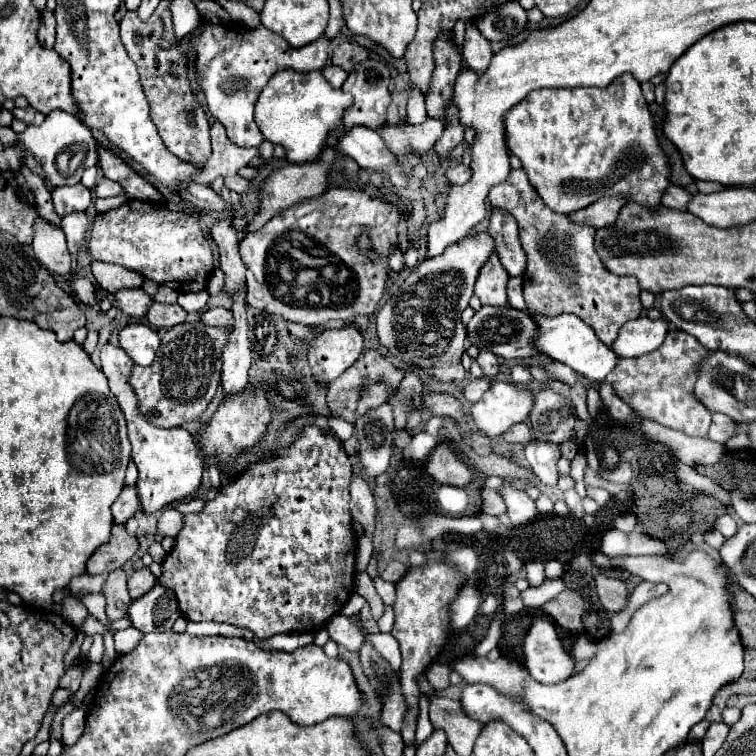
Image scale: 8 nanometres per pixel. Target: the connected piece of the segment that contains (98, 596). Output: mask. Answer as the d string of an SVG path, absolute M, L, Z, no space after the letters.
M85 593L82 597L76 597L76 599L81 601L88 612L103 624L110 623L105 613L106 599L102 593Z

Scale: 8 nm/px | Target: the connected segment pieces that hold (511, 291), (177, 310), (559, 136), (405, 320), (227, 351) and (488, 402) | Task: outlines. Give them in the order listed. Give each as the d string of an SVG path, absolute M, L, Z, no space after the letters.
M514 277L514 279L510 279L510 283L508 283L508 305L514 307L514 309L532 313L532 311L528 311L526 303L524 303L524 297L522 297L522 279L520 279L520 277Z
M152 303L148 313L146 313L146 319L150 321L152 327L156 329L162 329L162 327L174 327L178 323L184 323L186 321L186 311L174 303L174 305L164 305L164 303Z
M622 73L616 81L612 81L612 85L608 85L608 89L576 87L536 89L528 93L528 97L514 105L508 111L508 117L504 117L504 137L510 153L522 161L522 169L542 201L560 213L572 213L588 207L604 195L626 195L628 201L656 207L670 185L668 159L658 147L654 121L640 83L630 73Z
M488 233L472 235L462 243L448 247L440 257L422 261L402 283L388 291L384 305L376 315L376 333L390 355L402 355L404 363L416 365L428 371L432 379L442 379L444 383L464 381L468 377L460 361L466 351L466 327L460 315L474 293L478 271L492 251L494 239Z
M238 289L232 293L234 305L234 331L228 337L228 345L224 345L224 369L222 369L222 387L224 395L238 393L248 383L250 369L250 341L248 341L248 321L246 321L246 293Z
M492 381L488 393L484 393L478 403L470 405L468 417L474 421L478 431L498 437L514 423L528 421L532 405L534 393L528 389L504 381Z

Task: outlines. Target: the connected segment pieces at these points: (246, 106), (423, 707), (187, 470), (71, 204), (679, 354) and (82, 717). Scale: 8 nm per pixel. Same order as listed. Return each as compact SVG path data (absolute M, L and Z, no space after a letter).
M202 19L188 35L188 41L196 51L196 79L206 95L208 109L212 117L224 125L226 135L240 147L258 147L262 143L262 133L254 121L254 107L270 77L282 69L294 69L300 73L318 71L328 63L330 51L330 41L326 37L296 49L264 25L244 29L240 23L222 21L214 25L206 19Z
M424 695L419 697L419 717L417 721L415 734L416 749L426 740L434 731L434 727L429 719L429 703Z
M110 343L102 347L102 371L108 377L110 391L116 395L124 417L128 421L128 437L132 443L132 461L138 467L138 499L142 505L144 513L156 513L162 507L188 499L196 493L200 487L202 471L204 471L204 461L200 457L200 451L196 447L194 437L182 429L182 427L172 427L172 429L160 429L152 425L138 409L136 395L132 395L132 385L128 385L128 377L132 373L134 361L126 355L124 349L112 347Z
M82 183L72 185L72 187L56 187L52 193L52 201L54 201L56 213L64 217L68 213L86 211L92 203L92 193Z
M670 329L656 351L636 359L620 359L616 369L612 369L604 381L608 381L614 387L614 393L642 417L654 419L670 429L680 429L692 437L706 437L712 413L694 395L694 383L696 369L700 369L700 361L708 357L708 353L712 351L700 345L692 335L682 333L680 329Z
M80 707L70 711L62 721L62 743L74 745L84 733L84 725L86 725L86 713Z

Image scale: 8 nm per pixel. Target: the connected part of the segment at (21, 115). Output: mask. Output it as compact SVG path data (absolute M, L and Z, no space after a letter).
M28 107L28 109L14 109L12 115L16 119L20 119L20 121L24 121L26 125L38 125L38 123L44 121L44 115L36 113L36 109L32 109L32 107Z

